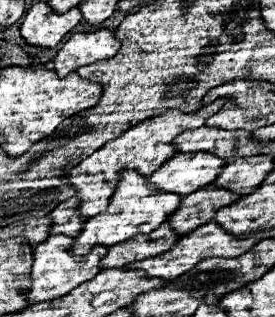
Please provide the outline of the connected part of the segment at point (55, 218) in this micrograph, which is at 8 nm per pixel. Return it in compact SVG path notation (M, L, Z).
M72 197L68 201L62 201L56 209L52 209L48 213L48 217L52 219L50 225L50 233L64 233L68 237L76 237L84 225L84 217L76 211L78 207L78 199Z

